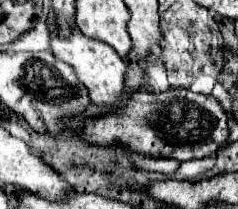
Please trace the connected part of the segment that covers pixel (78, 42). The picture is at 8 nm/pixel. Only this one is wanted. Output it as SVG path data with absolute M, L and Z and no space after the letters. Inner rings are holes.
M51 22L51 48L53 48L53 54L59 60L63 60L63 62L67 62L69 66L75 68L75 72L79 76L79 82L85 84L91 90L93 104L97 104L97 106L115 106L117 102L121 102L123 90L125 90L127 64L119 58L119 54L111 46L83 36L77 26L73 26L71 38L59 38L57 30L55 30L55 22Z

